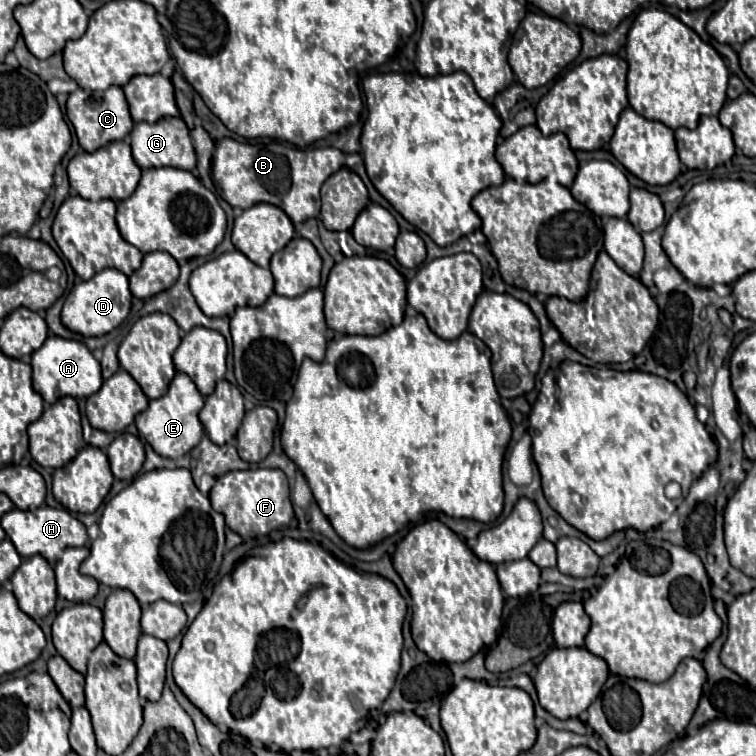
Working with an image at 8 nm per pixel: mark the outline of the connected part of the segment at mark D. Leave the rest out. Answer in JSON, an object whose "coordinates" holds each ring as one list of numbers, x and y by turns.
{"coordinates":[[103,269,89,281,81,281,75,289,67,295,61,311,61,323,83,337,99,337,113,331,131,309,131,291,129,279,117,269]]}

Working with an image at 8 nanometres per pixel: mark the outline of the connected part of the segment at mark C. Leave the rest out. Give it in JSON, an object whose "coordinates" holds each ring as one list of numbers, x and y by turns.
{"coordinates":[[109,87,103,93,91,93,91,91,85,91,85,89,73,91,67,99,67,117,75,127,75,135,79,139,79,145,87,153,97,151,111,141,125,139,133,129,133,119,129,115,121,87]]}

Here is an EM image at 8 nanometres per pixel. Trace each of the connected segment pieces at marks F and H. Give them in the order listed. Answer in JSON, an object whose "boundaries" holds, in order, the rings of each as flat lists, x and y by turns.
{"boundaries":[[[247,469,247,471,229,471,217,477,211,493,211,505,225,517,225,523,231,531,239,533,243,539,253,539,267,535,279,527,289,525,293,519,293,505,289,499,289,483,281,469]],[[39,507,33,511,21,511,21,509,13,509,9,511,3,519,1,519,1,527,7,533,7,539,15,545,17,553,23,559,29,559,31,555,41,555,45,557,51,565,55,565,63,551,67,547,83,547,89,545,89,537,87,537,87,529,85,525,71,517,65,509,53,509,53,507]]]}

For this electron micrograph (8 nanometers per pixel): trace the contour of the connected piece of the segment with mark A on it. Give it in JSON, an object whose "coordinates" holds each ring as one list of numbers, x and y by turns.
{"coordinates":[[57,335,47,337,47,341,33,353,31,367,33,367,33,389,47,403,55,403,57,395,69,395,75,399,89,397,97,393,103,385,99,361,91,355,91,351,83,343,73,339,57,339]]}

